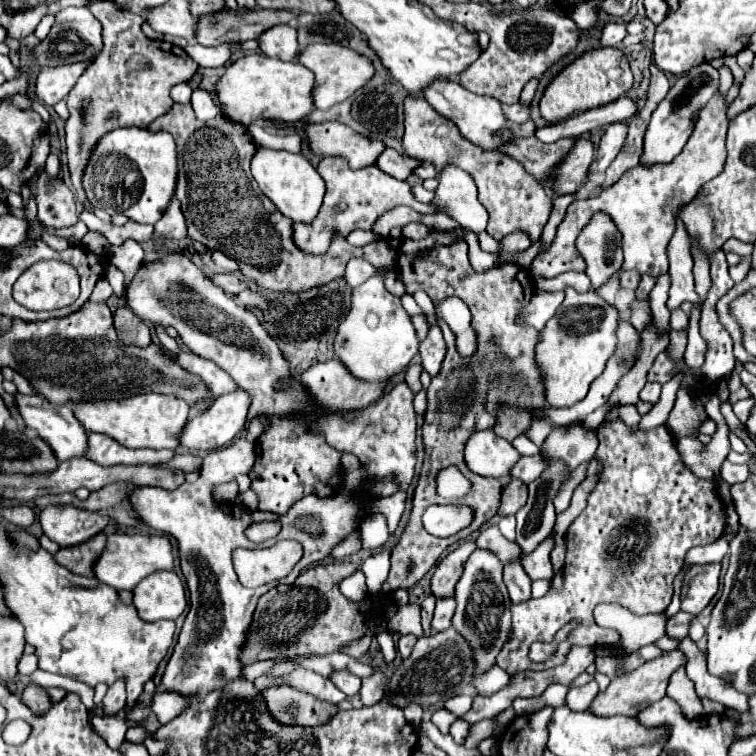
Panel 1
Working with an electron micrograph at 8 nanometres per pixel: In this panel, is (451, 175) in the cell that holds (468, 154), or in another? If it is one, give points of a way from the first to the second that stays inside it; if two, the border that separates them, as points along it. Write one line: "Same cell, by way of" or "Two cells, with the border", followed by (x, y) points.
Two cells, with the border (439, 174), (446, 165), (456, 165), (456, 167), (463, 169), (472, 177), (477, 187), (478, 201), (484, 205), (489, 213), (486, 230)

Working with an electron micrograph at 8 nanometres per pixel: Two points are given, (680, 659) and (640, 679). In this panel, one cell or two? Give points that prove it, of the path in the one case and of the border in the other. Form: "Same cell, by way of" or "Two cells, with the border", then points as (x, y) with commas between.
Same cell, by way of (660, 672)

